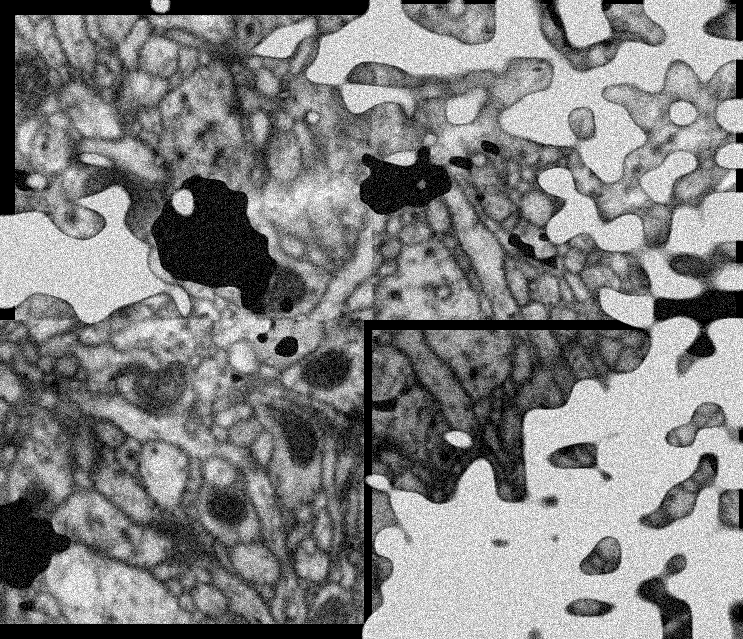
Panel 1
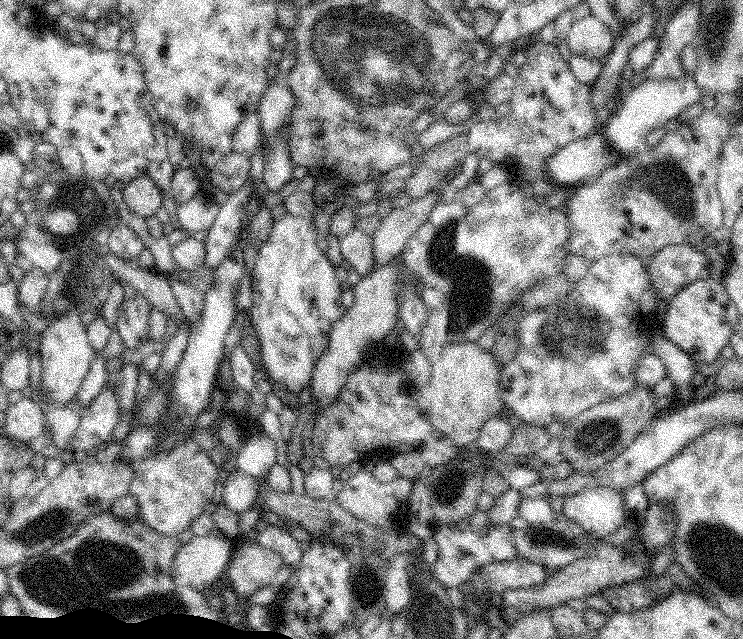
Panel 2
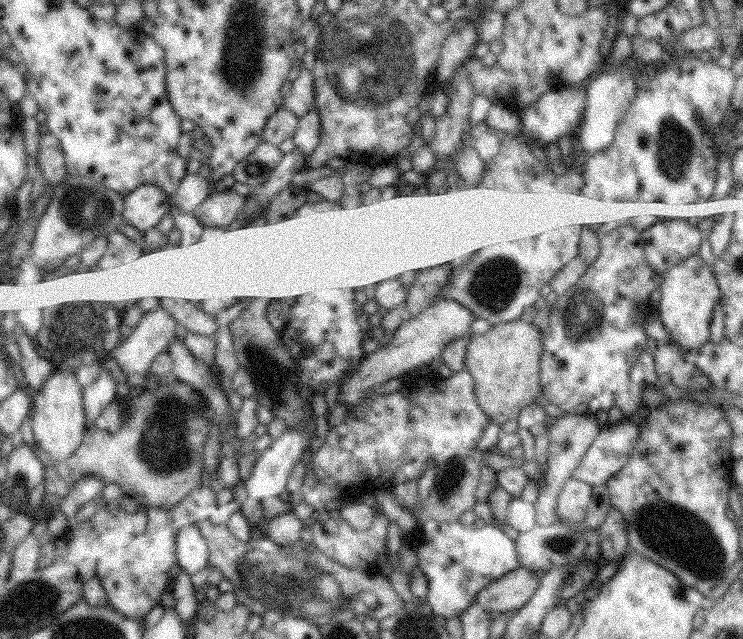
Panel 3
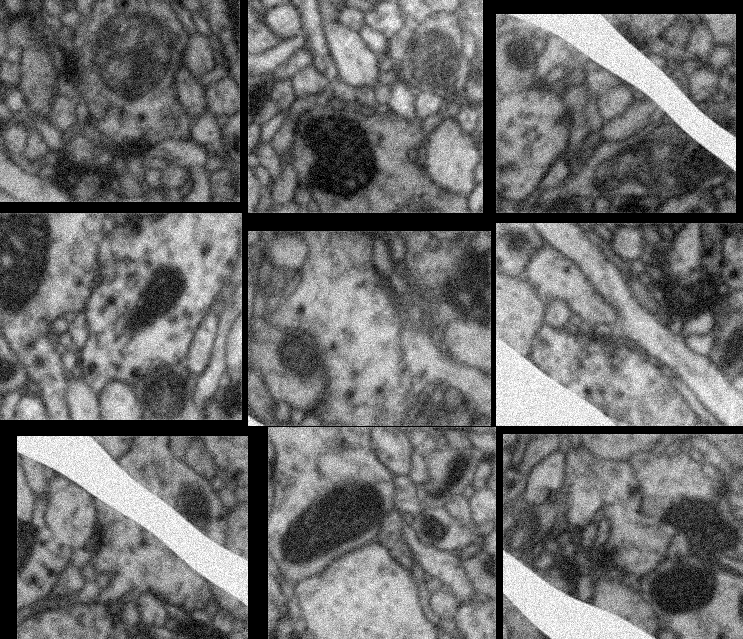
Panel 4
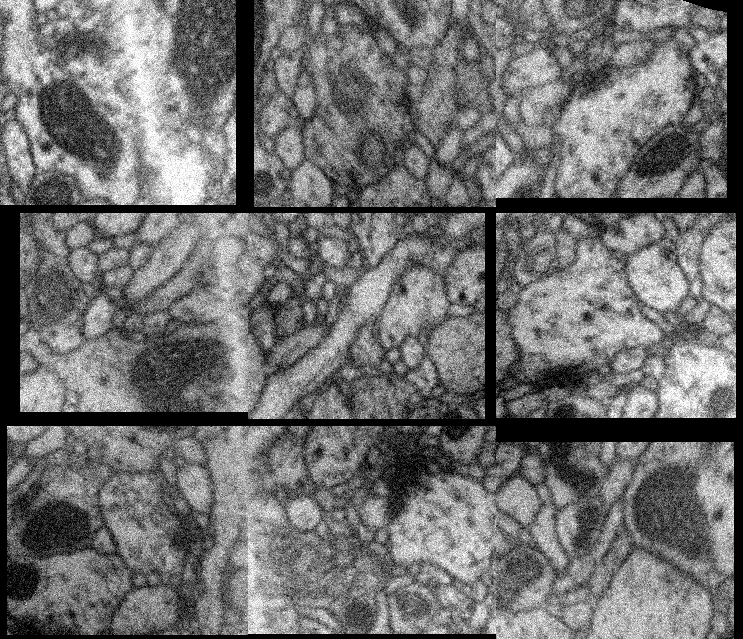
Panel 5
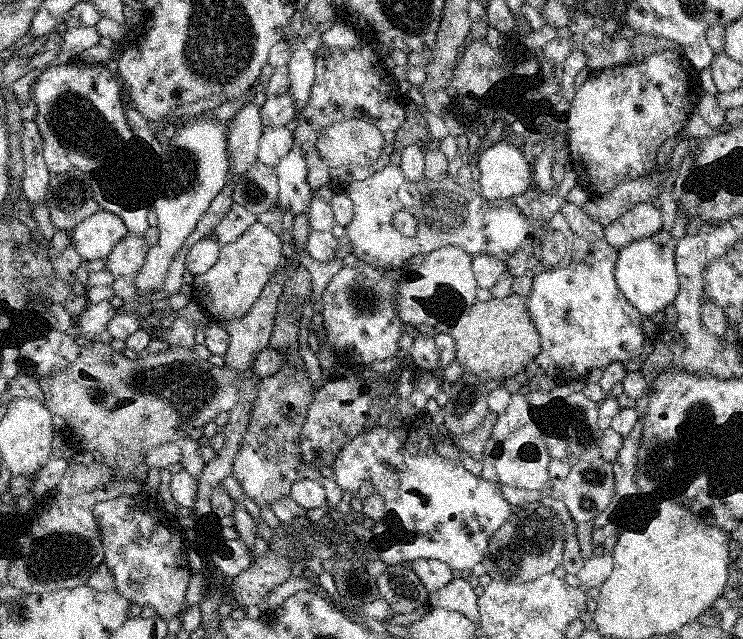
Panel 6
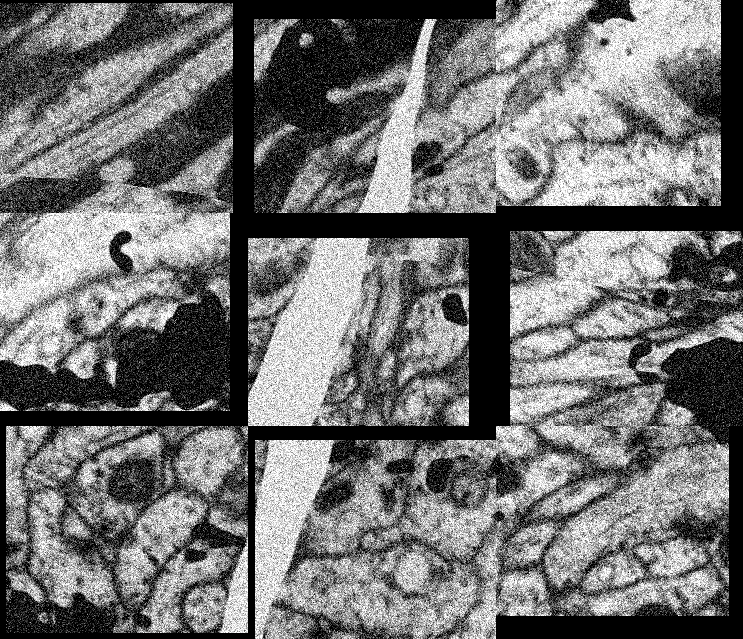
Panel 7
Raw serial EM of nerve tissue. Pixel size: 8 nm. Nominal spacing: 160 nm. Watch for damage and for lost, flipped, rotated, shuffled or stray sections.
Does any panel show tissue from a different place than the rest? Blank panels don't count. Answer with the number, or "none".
7

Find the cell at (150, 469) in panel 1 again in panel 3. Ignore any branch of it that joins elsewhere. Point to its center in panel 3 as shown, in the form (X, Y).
(571, 504)

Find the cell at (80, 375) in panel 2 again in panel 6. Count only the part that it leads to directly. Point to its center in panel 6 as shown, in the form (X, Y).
(24, 438)

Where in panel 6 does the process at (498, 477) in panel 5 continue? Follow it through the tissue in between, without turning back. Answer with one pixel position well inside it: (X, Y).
(517, 414)

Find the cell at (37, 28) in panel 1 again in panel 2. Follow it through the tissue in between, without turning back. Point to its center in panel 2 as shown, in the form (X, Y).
(667, 63)

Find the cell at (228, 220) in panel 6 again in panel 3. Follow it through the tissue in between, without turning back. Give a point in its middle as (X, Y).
(219, 210)

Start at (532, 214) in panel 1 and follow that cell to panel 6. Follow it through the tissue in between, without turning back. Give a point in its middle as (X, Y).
(127, 258)

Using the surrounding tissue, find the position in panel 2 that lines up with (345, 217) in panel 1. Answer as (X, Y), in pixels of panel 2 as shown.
(404, 173)

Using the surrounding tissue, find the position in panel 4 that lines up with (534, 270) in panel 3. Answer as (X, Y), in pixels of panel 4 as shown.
(237, 459)

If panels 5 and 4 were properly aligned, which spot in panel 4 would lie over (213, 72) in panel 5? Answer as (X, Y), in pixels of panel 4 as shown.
(12, 260)

